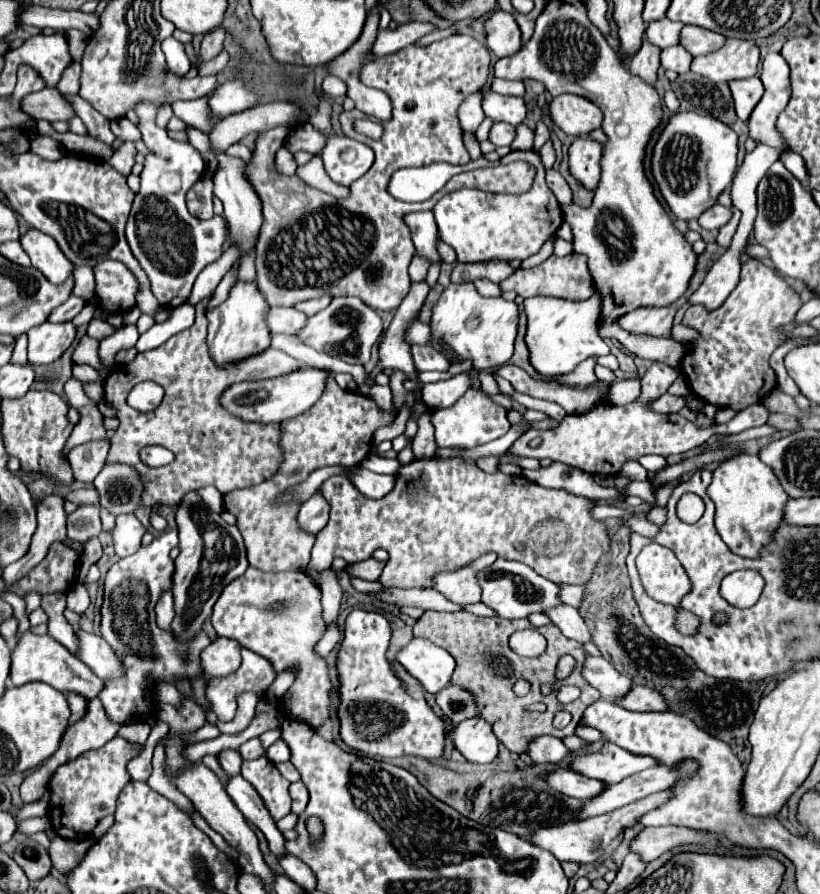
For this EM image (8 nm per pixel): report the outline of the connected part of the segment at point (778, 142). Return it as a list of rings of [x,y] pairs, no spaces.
[[[769,53],[763,59],[761,81],[765,85],[765,95],[747,121],[749,135],[757,143],[765,143],[779,151],[787,151],[783,139],[779,139],[779,133],[775,129],[775,121],[777,121],[779,113],[787,107],[787,103],[791,99],[789,65],[781,57],[781,53]]]

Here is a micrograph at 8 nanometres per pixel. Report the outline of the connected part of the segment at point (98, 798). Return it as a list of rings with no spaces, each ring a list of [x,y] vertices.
[[[115,737],[107,741],[101,749],[87,751],[79,755],[75,761],[61,765],[49,783],[51,799],[47,817],[53,825],[53,831],[65,839],[89,837],[97,821],[115,811],[115,801],[121,789],[131,779],[125,765],[129,759],[139,755],[141,749],[143,749],[141,745],[131,745],[123,737]]]

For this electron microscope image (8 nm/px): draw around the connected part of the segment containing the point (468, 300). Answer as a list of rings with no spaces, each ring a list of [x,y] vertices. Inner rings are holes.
[[[451,283],[433,307],[429,323],[433,333],[431,345],[439,349],[439,343],[447,343],[461,359],[471,359],[475,369],[497,369],[513,355],[517,321],[519,309],[515,301],[505,301],[503,297],[483,297],[477,293],[473,283]]]

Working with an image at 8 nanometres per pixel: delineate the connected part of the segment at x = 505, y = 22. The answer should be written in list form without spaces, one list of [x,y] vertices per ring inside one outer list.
[[[493,11],[485,23],[487,45],[501,59],[515,55],[521,49],[521,31],[511,13]]]

